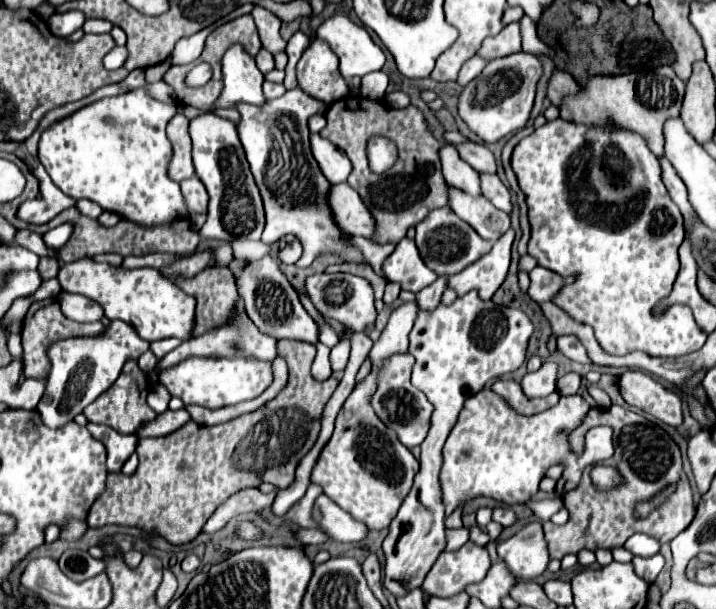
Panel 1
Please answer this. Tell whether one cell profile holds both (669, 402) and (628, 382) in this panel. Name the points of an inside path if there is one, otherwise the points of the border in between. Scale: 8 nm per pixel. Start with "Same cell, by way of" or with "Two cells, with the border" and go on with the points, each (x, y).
Same cell, by way of (662, 394)

